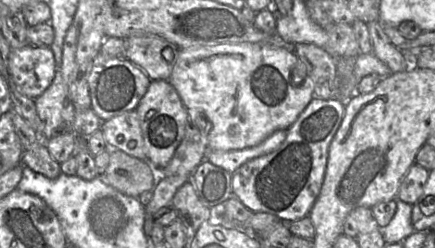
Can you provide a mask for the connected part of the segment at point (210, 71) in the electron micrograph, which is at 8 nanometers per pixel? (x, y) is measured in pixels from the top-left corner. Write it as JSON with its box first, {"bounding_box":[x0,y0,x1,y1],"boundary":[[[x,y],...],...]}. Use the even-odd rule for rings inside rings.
{"bounding_box":[168,42,314,150],"boundary":[[[261,42],[222,43],[180,49],[168,81],[187,110],[201,111],[210,121],[209,150],[240,150],[260,144],[275,131],[287,130],[314,97],[313,81],[293,50]],[[294,68],[297,70],[296,77],[303,78],[300,85],[292,83]]]}

